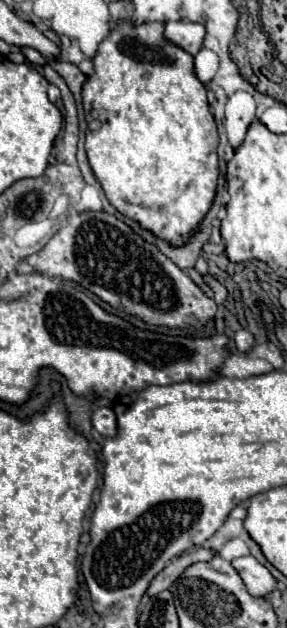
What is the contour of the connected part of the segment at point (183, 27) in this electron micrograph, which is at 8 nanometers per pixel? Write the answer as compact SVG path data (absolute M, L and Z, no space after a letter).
M172 21L166 23L164 35L190 55L196 55L204 43L204 25L192 21Z

